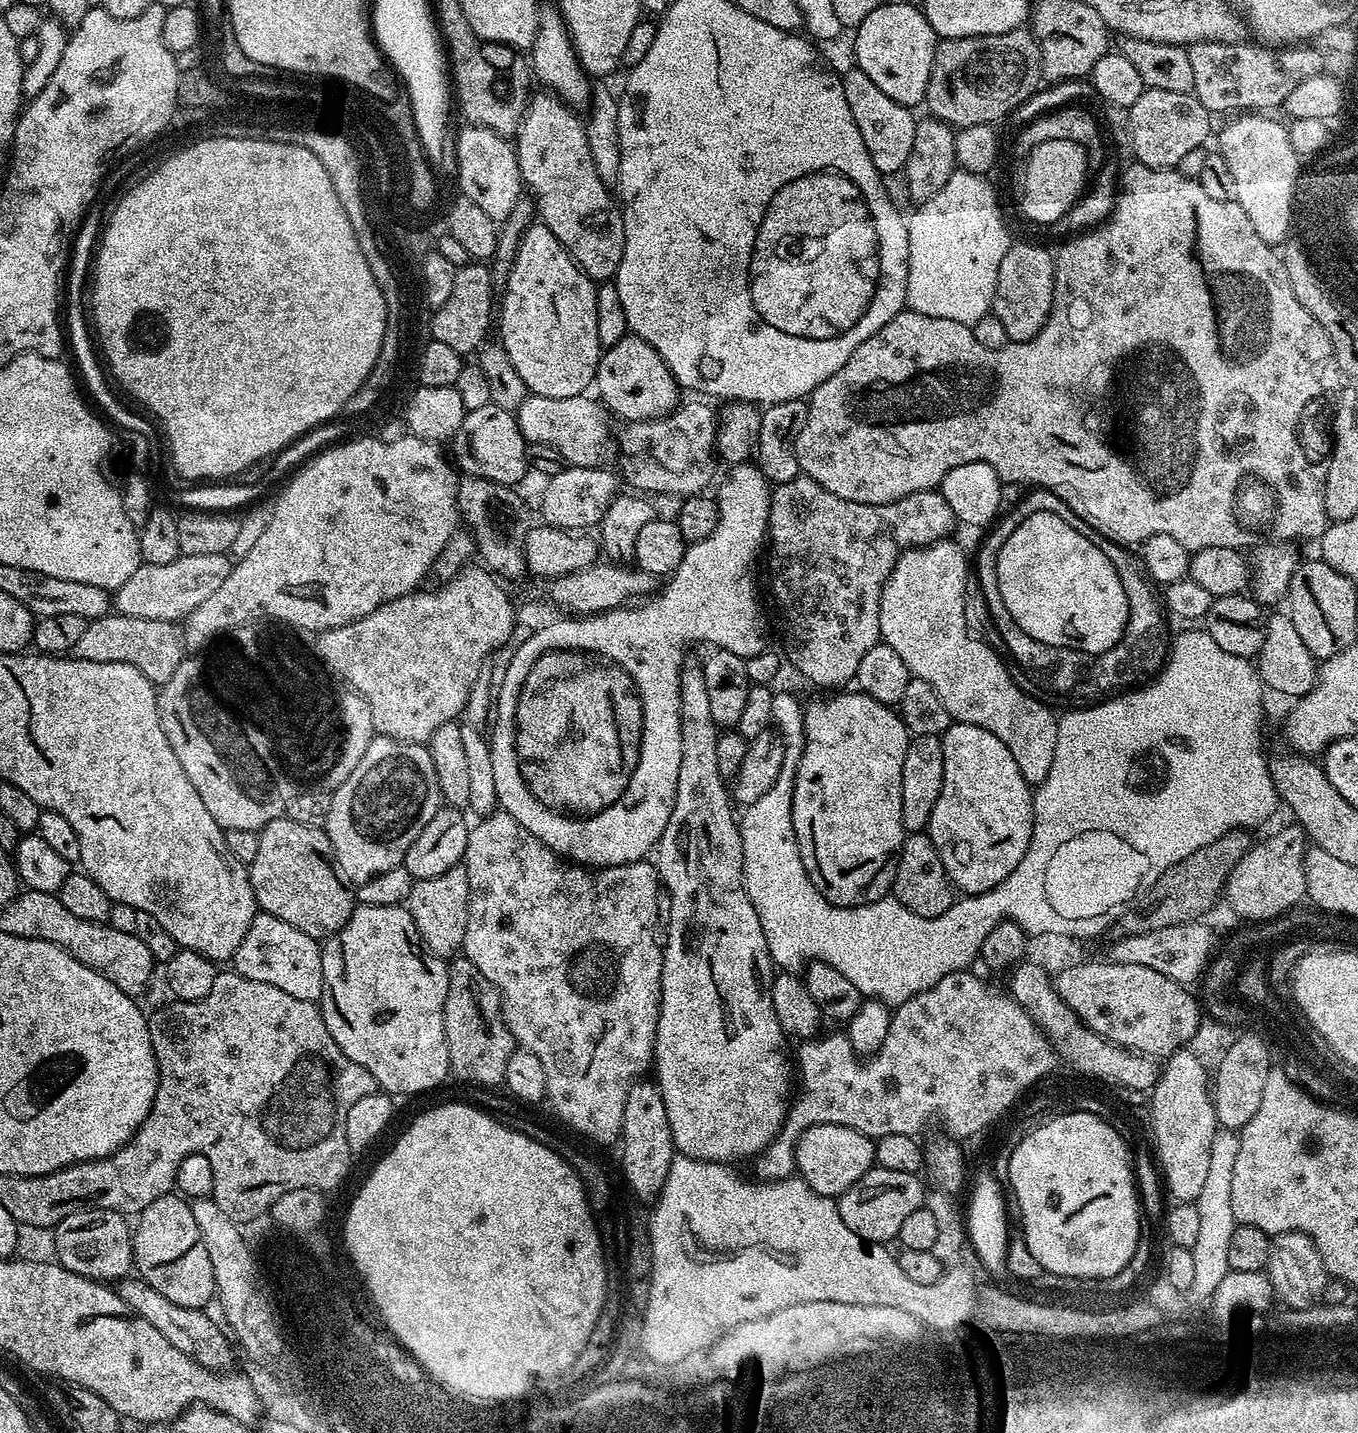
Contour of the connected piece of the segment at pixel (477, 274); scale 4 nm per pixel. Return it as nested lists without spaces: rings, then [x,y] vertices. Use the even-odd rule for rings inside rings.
[[[473,262],[465,268],[456,269],[454,286],[450,289],[450,298],[442,302],[440,308],[431,313],[431,339],[443,342],[458,350],[463,357],[468,352],[475,353],[485,347],[488,327],[494,324],[494,304],[492,308],[492,274],[493,269],[484,262]]]

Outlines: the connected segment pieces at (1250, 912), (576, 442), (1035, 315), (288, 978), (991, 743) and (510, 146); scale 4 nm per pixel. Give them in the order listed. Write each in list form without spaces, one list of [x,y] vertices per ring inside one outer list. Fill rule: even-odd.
[[[1289,823],[1289,828],[1280,828],[1273,836],[1260,840],[1251,845],[1244,853],[1234,870],[1228,876],[1226,885],[1226,898],[1228,904],[1244,919],[1244,922],[1263,922],[1281,916],[1289,910],[1295,909],[1301,899],[1306,896],[1306,874],[1304,873],[1304,853],[1306,851],[1306,837],[1303,828],[1299,824]]]
[[[581,394],[570,398],[546,398],[545,396],[528,395],[514,415],[520,432],[529,445],[547,445],[571,467],[599,468],[608,447],[613,446],[608,437],[609,413],[599,399]]]
[[[1016,244],[1009,247],[1002,266],[998,266],[998,282],[994,286],[991,315],[1002,322],[1009,341],[1032,340],[1052,315],[1056,293],[1056,262],[1051,251],[1036,244]]]
[[[257,911],[250,930],[246,930],[246,938],[242,938],[242,946],[236,951],[234,971],[254,982],[278,986],[278,990],[286,990],[286,994],[294,994],[294,998],[316,1002],[324,993],[320,950],[321,945],[314,938],[302,934],[302,930],[294,930],[290,922]]]
[[[953,722],[942,737],[944,742],[944,781],[942,794],[938,794],[938,802],[934,802],[934,814],[930,814],[930,822],[926,829],[928,837],[938,850],[938,858],[942,858],[942,866],[946,870],[953,889],[961,893],[977,896],[980,892],[988,892],[998,886],[1022,862],[1032,837],[1032,798],[1033,789],[1026,782],[1022,770],[1018,770],[1018,762],[1014,762],[1014,754],[1006,750],[990,730],[982,730],[982,726],[970,726]]]
[[[464,126],[464,129],[456,136],[456,180],[460,183],[459,195],[465,200],[474,202],[474,206],[481,207],[492,220],[497,222],[504,221],[511,212],[509,208],[504,208],[504,204],[519,202],[526,188],[525,182],[520,176],[520,167],[513,141],[499,136],[488,128],[475,126]]]

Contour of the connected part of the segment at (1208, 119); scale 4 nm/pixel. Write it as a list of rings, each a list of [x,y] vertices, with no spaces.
[[[1145,88],[1144,92],[1134,102],[1134,106],[1127,109],[1128,132],[1132,135],[1132,152],[1137,161],[1151,168],[1170,168],[1175,169],[1180,163],[1191,154],[1195,148],[1200,148],[1208,140],[1208,131],[1212,128],[1213,117],[1198,102],[1198,98],[1193,93],[1174,94],[1170,90],[1154,90]]]

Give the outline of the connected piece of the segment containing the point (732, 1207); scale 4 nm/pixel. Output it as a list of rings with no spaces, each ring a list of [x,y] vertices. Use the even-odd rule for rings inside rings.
[[[677,1155],[670,1166],[670,1174],[660,1191],[663,1204],[659,1212],[654,1213],[652,1234],[652,1272],[649,1282],[649,1296],[651,1307],[648,1309],[648,1319],[644,1326],[644,1344],[648,1352],[659,1360],[673,1361],[675,1364],[680,1359],[686,1358],[700,1348],[711,1349],[708,1340],[713,1338],[720,1329],[737,1320],[748,1320],[749,1317],[760,1316],[760,1313],[770,1312],[772,1308],[780,1305],[792,1304],[793,1301],[807,1300],[807,1302],[850,1302],[851,1304],[869,1304],[870,1306],[897,1306],[908,1304],[908,1283],[910,1278],[902,1272],[897,1257],[888,1253],[889,1250],[882,1244],[865,1243],[842,1222],[837,1201],[831,1196],[816,1193],[801,1178],[785,1178],[782,1180],[765,1179],[764,1184],[755,1184],[752,1180],[743,1180],[732,1173],[731,1167],[723,1164],[711,1164],[705,1160],[695,1160],[689,1156]]]

